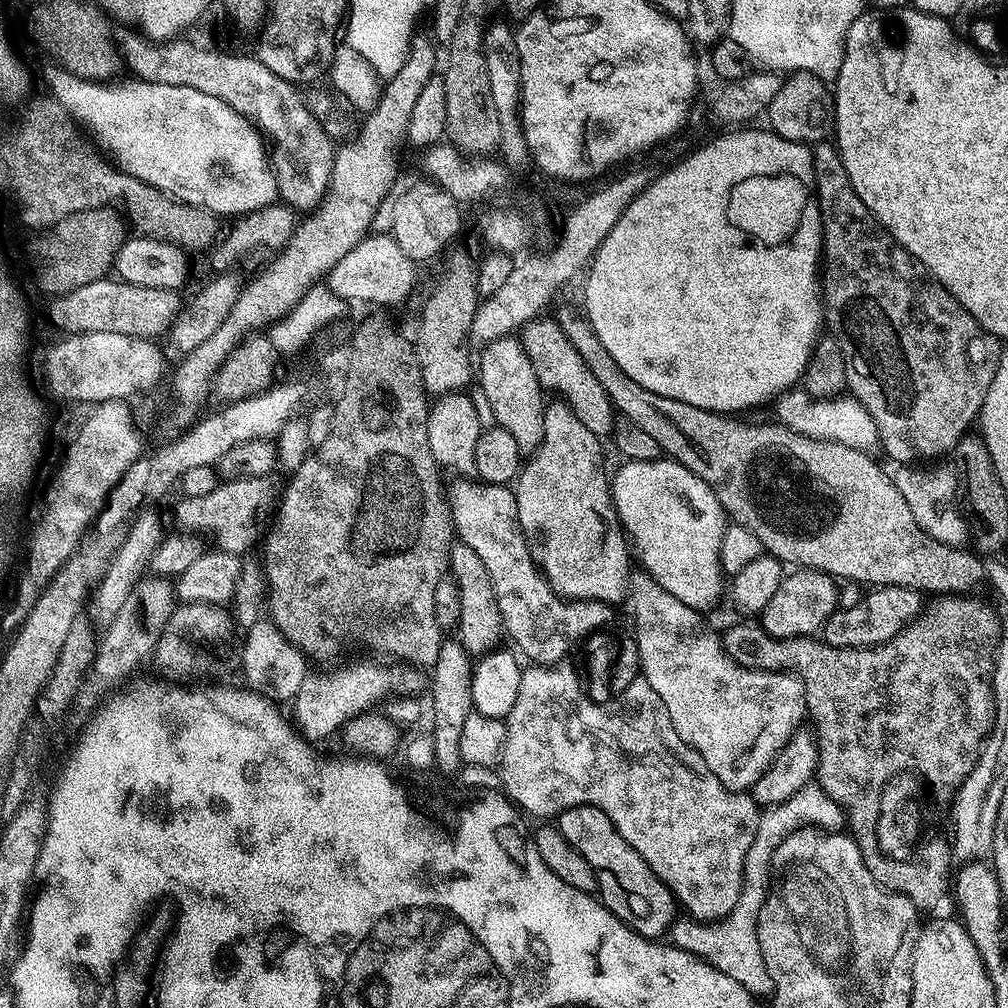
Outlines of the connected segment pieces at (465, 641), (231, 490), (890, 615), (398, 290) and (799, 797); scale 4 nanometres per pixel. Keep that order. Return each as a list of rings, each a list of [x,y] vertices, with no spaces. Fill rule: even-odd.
[[[456,542],[448,552],[448,572],[458,586],[458,598],[462,602],[460,621],[455,626],[460,645],[473,658],[497,651],[501,647],[500,636],[502,640],[505,630],[498,610],[498,598],[494,594],[494,582],[490,582],[490,570],[486,570],[482,558],[478,558],[470,546]]]
[[[242,476],[238,480],[225,479],[217,483],[216,488],[205,496],[184,496],[176,508],[176,516],[181,524],[179,527],[184,530],[210,530],[220,543],[217,544],[219,551],[232,552],[238,557],[243,557],[244,552],[250,551],[256,543],[256,547],[261,543],[260,520],[267,521],[277,507],[278,492],[272,489],[272,482],[267,476]]]
[[[882,584],[865,591],[862,599],[854,606],[837,607],[830,618],[826,618],[822,639],[835,648],[874,648],[903,631],[921,608],[922,596],[916,589]]]
[[[369,234],[364,237],[334,270],[328,273],[326,284],[346,302],[361,300],[364,304],[400,304],[416,284],[418,264],[402,250],[391,234]]]
[[[813,782],[802,786],[798,794],[790,794],[786,802],[767,809],[758,822],[758,830],[744,858],[743,884],[740,887],[737,902],[727,914],[711,922],[691,918],[677,918],[672,921],[670,929],[671,943],[702,958],[710,966],[722,970],[726,978],[734,978],[757,998],[771,997],[774,990],[774,978],[762,962],[762,950],[758,946],[758,914],[764,905],[764,898],[770,887],[770,869],[774,850],[789,836],[809,826],[819,826],[823,831],[835,832],[845,827],[844,812],[836,802],[829,798],[819,784]]]

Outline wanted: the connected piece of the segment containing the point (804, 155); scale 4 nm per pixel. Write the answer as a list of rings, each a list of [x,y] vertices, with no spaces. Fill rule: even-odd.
[[[754,126],[725,131],[725,136],[714,137],[709,144],[689,151],[683,159],[677,159],[671,166],[665,167],[660,177],[626,206],[588,264],[588,281],[584,284],[587,323],[592,325],[594,334],[598,334],[602,346],[610,350],[610,358],[614,358],[622,374],[630,374],[638,386],[646,386],[646,390],[662,394],[662,398],[690,402],[690,406],[725,414],[747,413],[744,412],[747,408],[756,408],[767,400],[775,401],[785,392],[795,389],[801,383],[808,359],[812,357],[824,319],[820,277],[824,231],[818,199],[818,168],[814,163],[813,149],[811,152],[807,143],[787,140],[767,127],[750,127]]]

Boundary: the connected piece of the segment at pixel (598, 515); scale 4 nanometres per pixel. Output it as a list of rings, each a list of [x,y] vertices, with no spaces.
[[[555,403],[545,407],[542,442],[531,453],[529,460],[532,461],[521,467],[514,481],[520,529],[526,538],[530,558],[556,595],[569,600],[597,600],[619,606],[629,599],[634,568],[628,565],[630,544],[612,502],[609,473],[604,473],[604,456],[600,453],[602,440],[574,418],[568,404]]]

